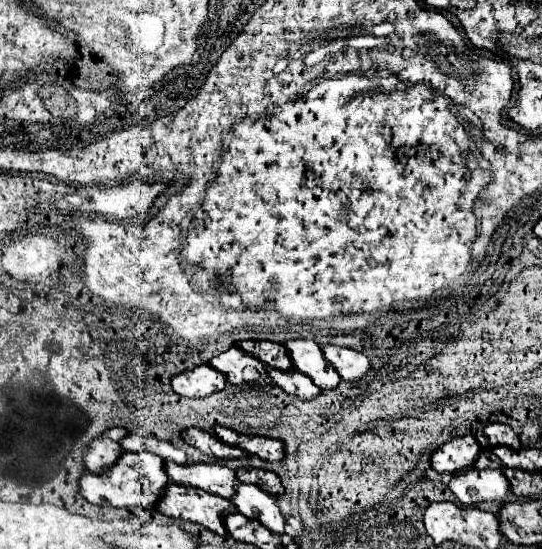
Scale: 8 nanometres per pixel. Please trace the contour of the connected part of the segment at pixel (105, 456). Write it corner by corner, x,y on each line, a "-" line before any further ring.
105,432
101,436
97,436
85,450
85,466
87,470
91,470
93,474
103,472
105,468
113,466
113,462
117,462
117,458
121,456
121,444
119,438
113,436
111,432

